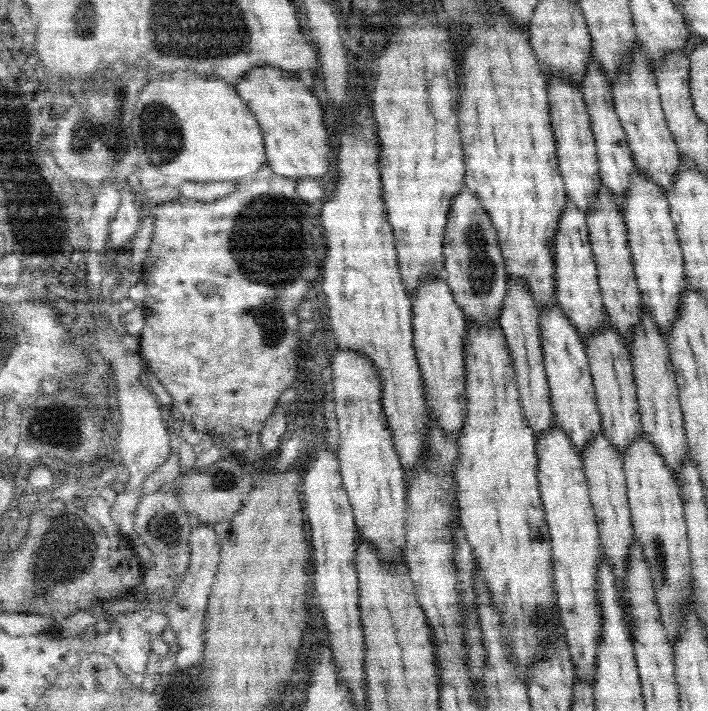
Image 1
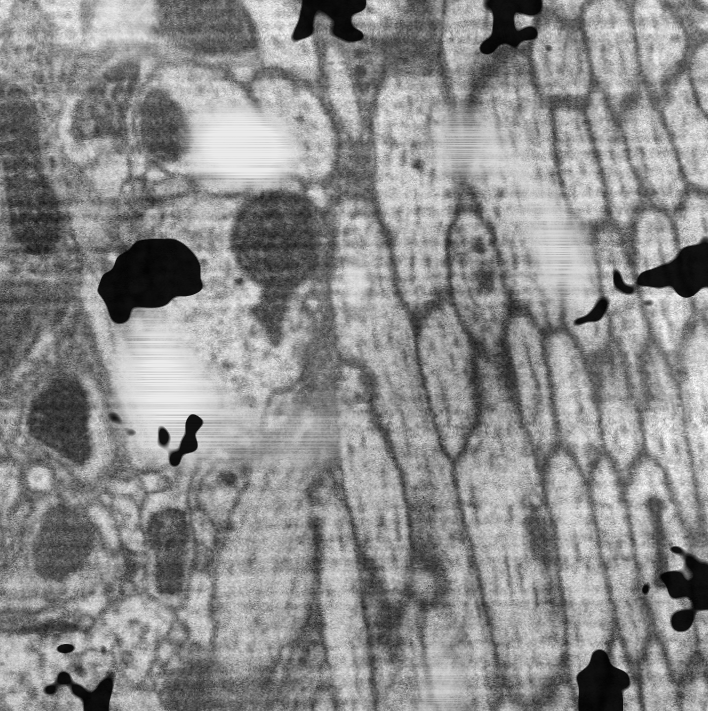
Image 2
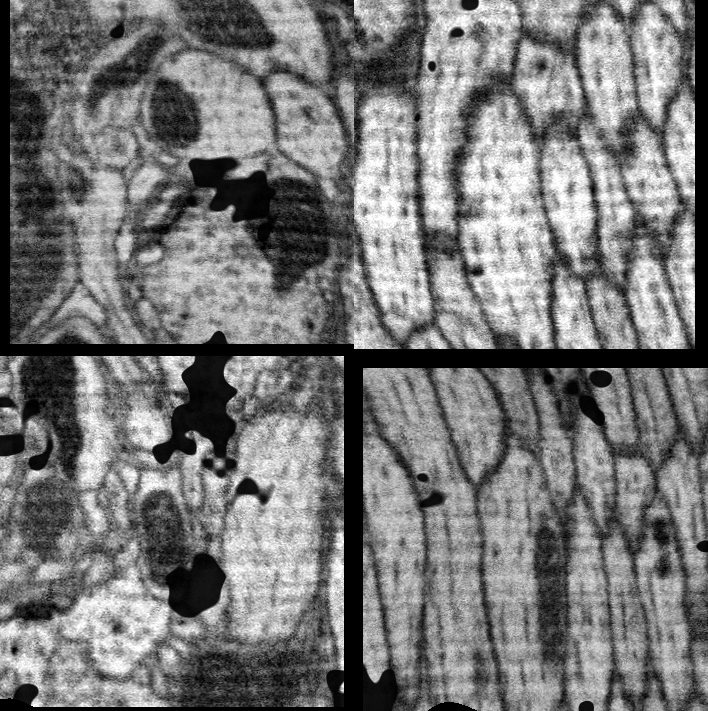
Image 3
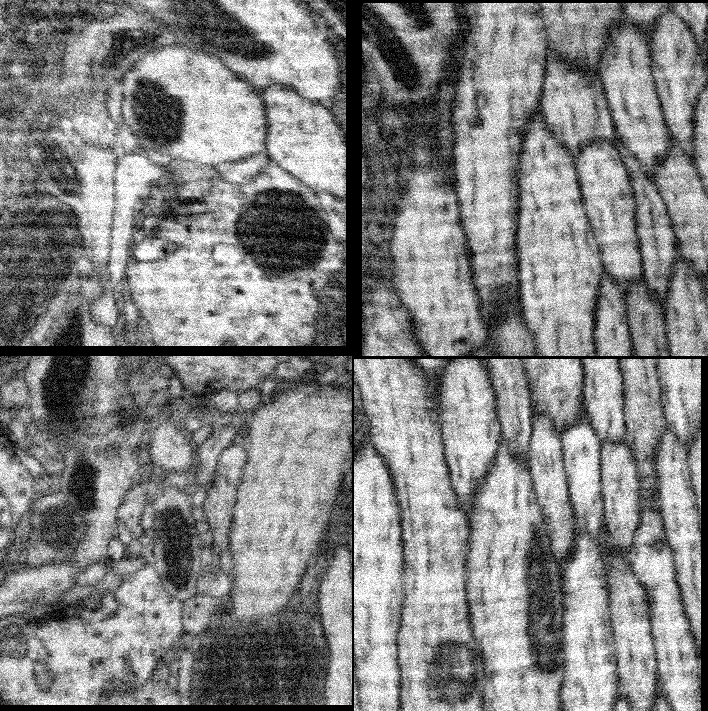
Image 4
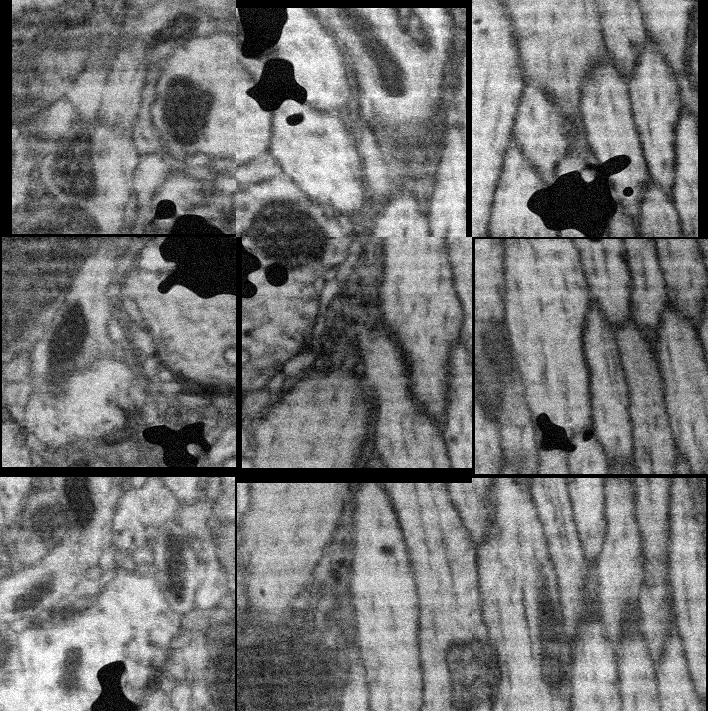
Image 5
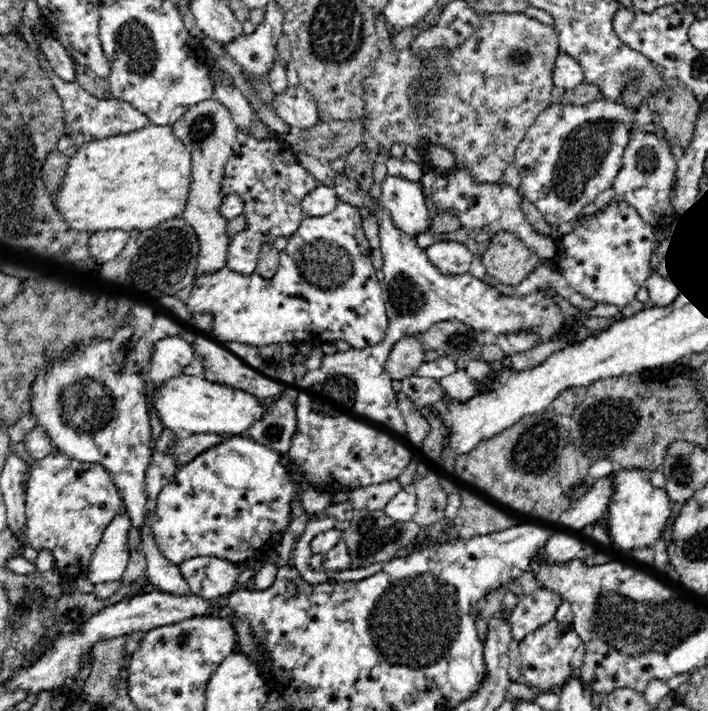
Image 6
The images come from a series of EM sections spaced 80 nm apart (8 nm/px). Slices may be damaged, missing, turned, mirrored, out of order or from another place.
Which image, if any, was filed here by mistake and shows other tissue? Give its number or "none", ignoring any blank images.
6

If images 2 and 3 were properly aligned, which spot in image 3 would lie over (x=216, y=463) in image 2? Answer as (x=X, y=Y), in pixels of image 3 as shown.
(x=205, y=445)

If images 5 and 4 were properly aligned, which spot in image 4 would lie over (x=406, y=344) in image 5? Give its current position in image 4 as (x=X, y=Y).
(x=409, y=365)

